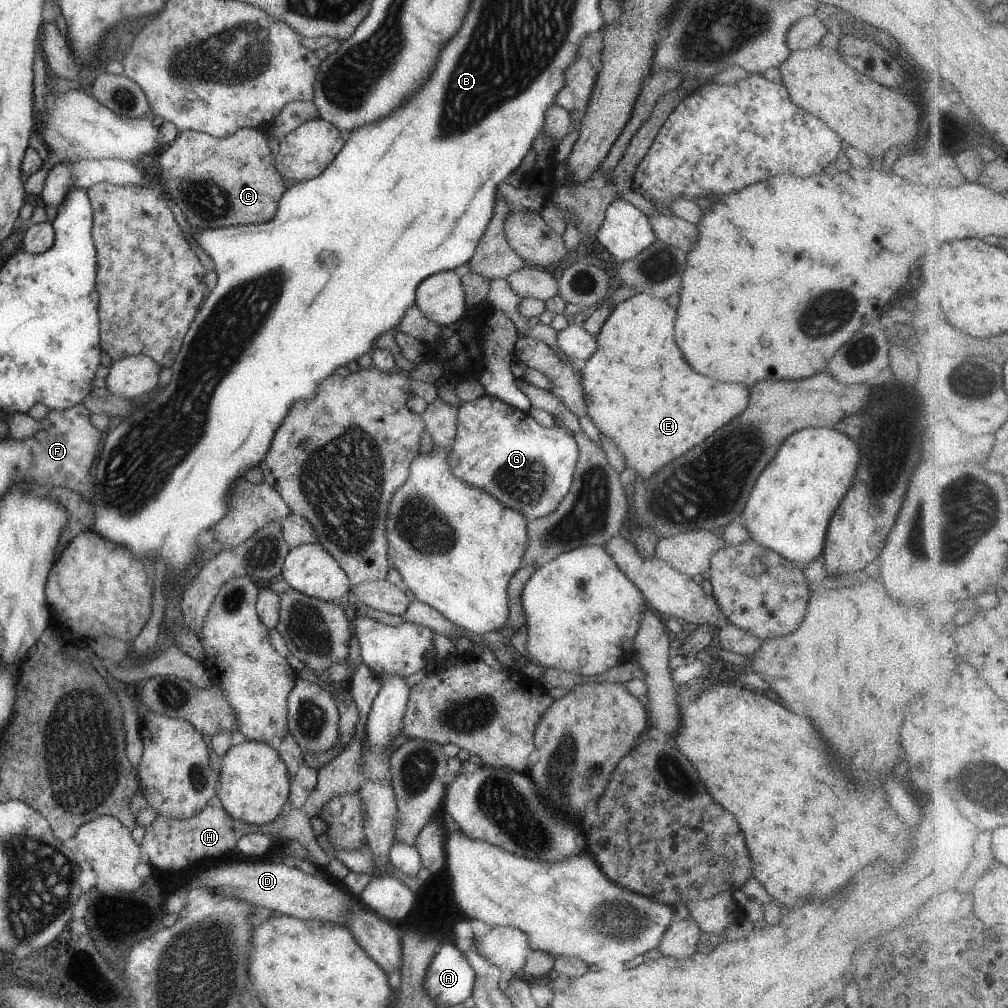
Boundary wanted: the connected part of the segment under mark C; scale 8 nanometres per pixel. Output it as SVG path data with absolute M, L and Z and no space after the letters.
M263 128L240 129L226 138L185 130L156 156L160 162L160 182L165 186L169 198L181 208L194 231L268 222L274 218L280 197L289 185L275 168L275 158Z

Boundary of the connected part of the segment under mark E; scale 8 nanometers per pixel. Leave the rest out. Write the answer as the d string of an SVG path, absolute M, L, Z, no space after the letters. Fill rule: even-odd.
M628 293L614 306L597 336L595 353L580 368L587 415L602 435L616 443L624 453L627 466L634 468L642 478L650 478L662 466L704 442L746 410L749 403L749 388L745 384L724 384L700 376L690 368L674 342L674 318L676 312L666 299L646 293Z

